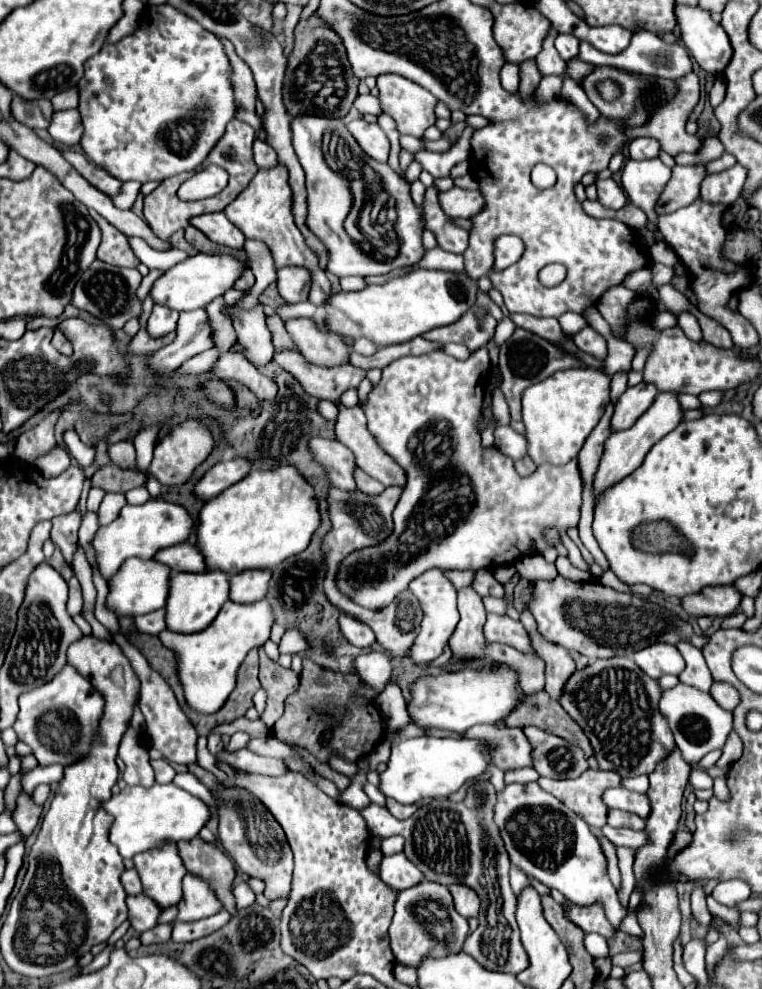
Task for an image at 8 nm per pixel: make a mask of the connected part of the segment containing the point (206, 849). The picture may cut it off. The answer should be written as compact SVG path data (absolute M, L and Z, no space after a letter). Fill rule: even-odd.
M194 838L192 842L178 842L176 848L186 870L208 882L216 898L222 902L222 908L228 910L230 916L236 916L236 900L232 894L236 870L230 856L222 848L212 846L202 838Z

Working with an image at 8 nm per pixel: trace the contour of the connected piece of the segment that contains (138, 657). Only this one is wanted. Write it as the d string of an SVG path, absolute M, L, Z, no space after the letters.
M121 631L111 632L112 638L120 644L120 648L124 650L124 654L128 656L132 668L136 670L140 682L142 682L142 690L140 690L140 710L146 718L146 734L144 734L144 740L146 740L146 746L148 748L156 748L162 752L162 756L168 760L168 762L176 762L176 764L196 764L198 758L196 758L196 740L198 740L198 734L192 726L192 722L188 720L188 716L184 714L184 710L180 708L172 688L166 684L166 680L156 672L152 670L152 666L148 664L148 660L144 660L144 656L140 654L140 650L136 646L132 646L126 636Z

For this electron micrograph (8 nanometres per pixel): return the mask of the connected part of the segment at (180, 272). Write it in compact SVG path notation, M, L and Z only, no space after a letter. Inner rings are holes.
M194 254L188 260L184 260L176 266L172 266L170 270L166 270L154 282L154 286L150 290L150 296L154 298L156 304L174 308L178 312L206 308L214 298L218 298L226 290L230 290L248 266L250 266L248 260L242 262L240 258L236 258L232 254Z

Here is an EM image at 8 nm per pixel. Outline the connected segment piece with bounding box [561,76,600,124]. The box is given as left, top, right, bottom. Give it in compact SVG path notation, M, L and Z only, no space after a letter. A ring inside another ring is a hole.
M564 76L561 97L568 99L569 102L578 106L586 115L586 120L589 124L596 122L600 115L599 111L590 103L581 85L575 80L572 80L572 78L568 78L568 76Z

